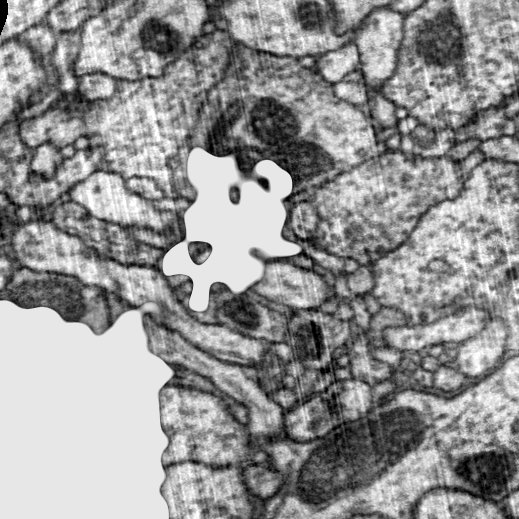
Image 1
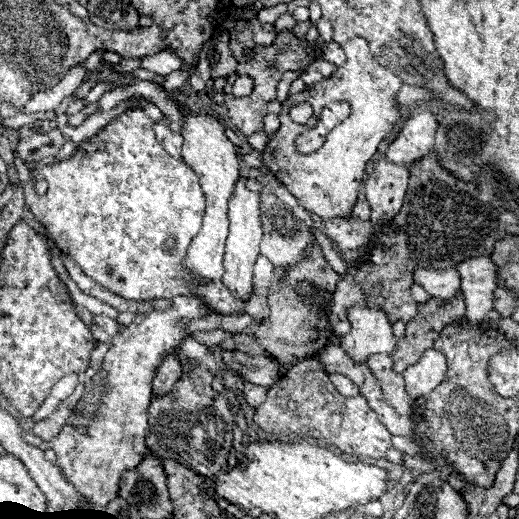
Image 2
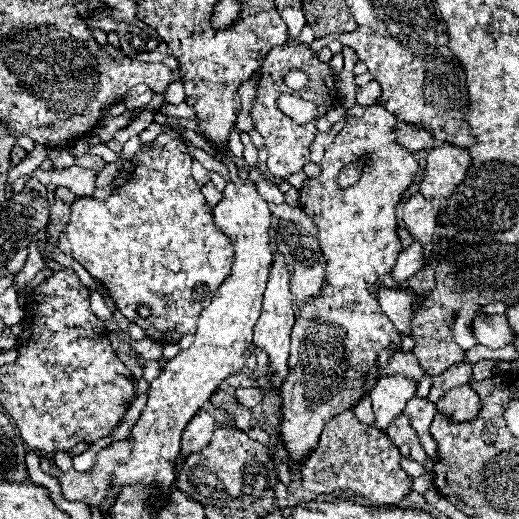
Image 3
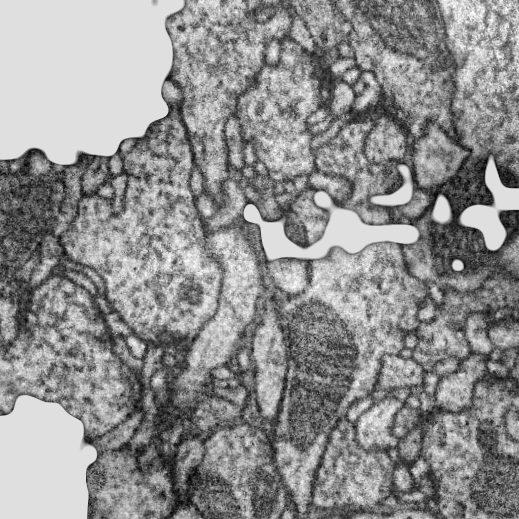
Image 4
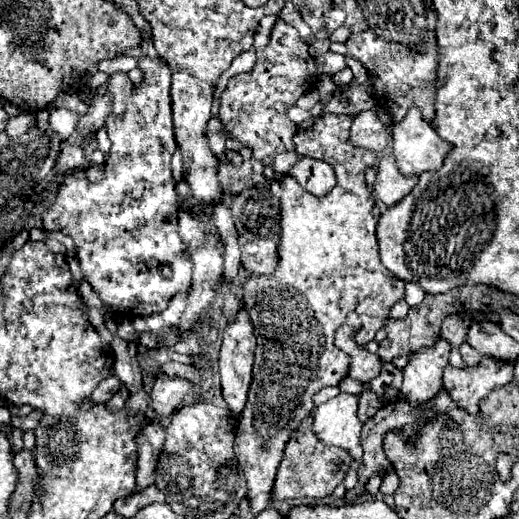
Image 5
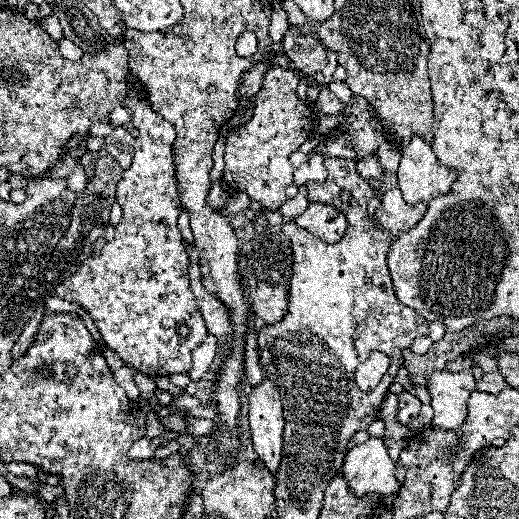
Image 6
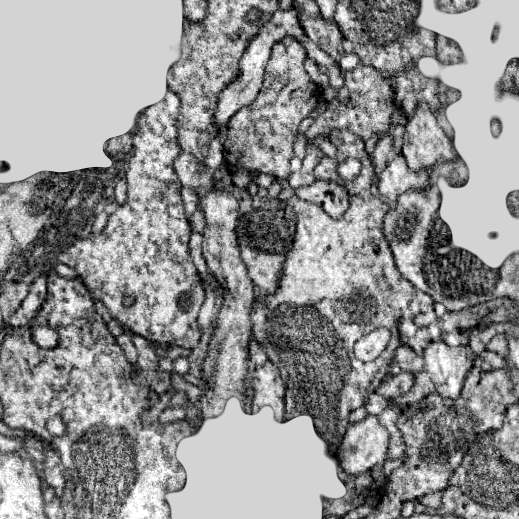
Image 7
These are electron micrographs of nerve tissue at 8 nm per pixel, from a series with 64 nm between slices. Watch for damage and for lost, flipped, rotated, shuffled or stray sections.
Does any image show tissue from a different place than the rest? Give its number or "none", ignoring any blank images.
1

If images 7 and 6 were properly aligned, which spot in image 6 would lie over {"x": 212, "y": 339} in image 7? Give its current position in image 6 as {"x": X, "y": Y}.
{"x": 209, "y": 370}

